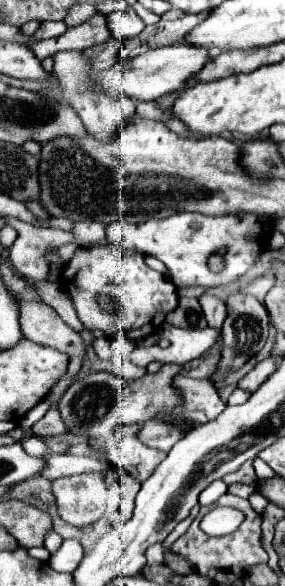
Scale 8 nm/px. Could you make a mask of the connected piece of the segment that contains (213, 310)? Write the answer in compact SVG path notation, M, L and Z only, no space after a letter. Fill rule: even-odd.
M201 295L199 303L201 303L201 309L205 313L205 319L207 319L209 327L223 325L223 319L227 317L227 305L225 305L223 299L213 297L213 295Z

